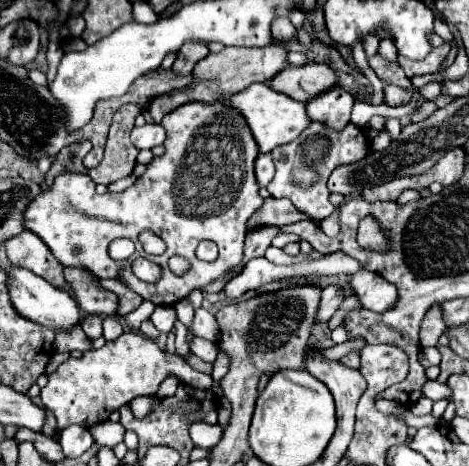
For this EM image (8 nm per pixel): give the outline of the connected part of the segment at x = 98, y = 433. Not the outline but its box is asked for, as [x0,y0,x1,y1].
[91,422,125,446]

